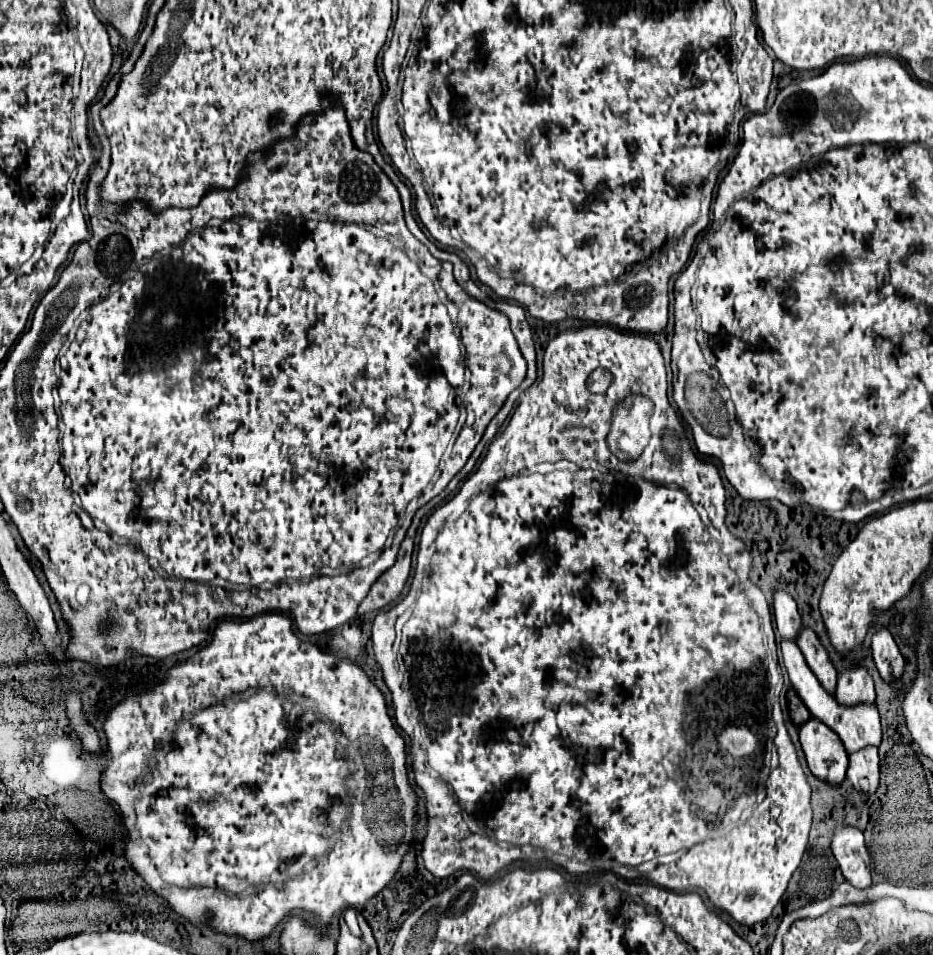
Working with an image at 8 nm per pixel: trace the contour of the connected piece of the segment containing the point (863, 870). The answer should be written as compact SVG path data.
M837 827L831 841L833 855L843 871L843 877L857 889L873 885L871 859L863 841L863 833L855 827Z

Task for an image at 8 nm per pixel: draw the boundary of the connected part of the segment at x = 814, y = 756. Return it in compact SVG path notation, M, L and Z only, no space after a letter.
M809 719L805 725L801 725L799 739L809 771L821 781L841 785L847 777L845 773L849 759L839 737L835 737L835 733L821 721Z

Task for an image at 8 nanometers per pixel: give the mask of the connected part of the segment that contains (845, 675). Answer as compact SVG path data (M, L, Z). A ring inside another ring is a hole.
M851 667L839 675L835 699L841 705L861 705L875 703L873 679L865 667Z

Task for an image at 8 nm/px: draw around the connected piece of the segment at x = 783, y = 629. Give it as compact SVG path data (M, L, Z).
M777 591L773 607L775 607L775 623L777 623L779 635L783 639L797 641L801 633L801 615L797 611L793 597L787 595L785 591Z

